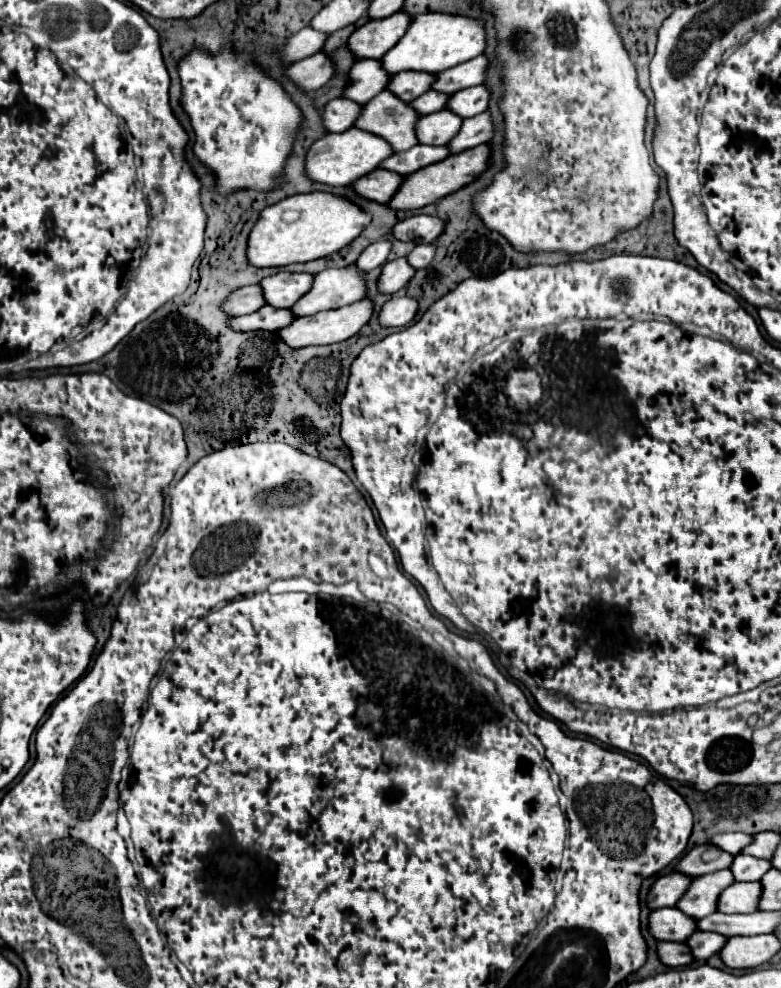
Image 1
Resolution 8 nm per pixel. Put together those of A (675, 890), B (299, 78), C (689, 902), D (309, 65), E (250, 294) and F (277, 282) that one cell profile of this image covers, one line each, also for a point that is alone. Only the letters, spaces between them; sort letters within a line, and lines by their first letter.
A
B D
C
E
F

